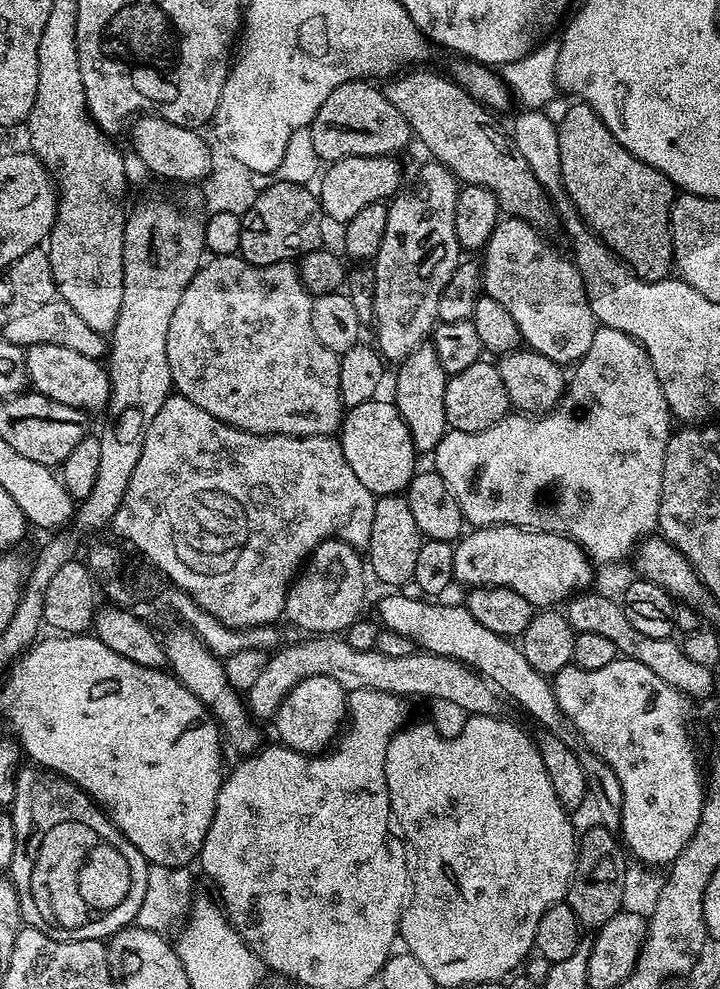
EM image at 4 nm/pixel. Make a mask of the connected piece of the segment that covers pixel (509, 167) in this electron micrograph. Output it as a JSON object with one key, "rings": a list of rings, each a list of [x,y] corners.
{"rings":[[[408,70],[389,79],[385,83],[389,84],[383,85],[382,91],[390,106],[394,106],[394,110],[398,110],[398,114],[402,114],[404,121],[411,126],[413,137],[424,143],[425,150],[432,155],[429,157],[446,166],[463,185],[477,184],[490,190],[490,194],[494,194],[500,203],[500,211],[505,217],[517,216],[519,220],[525,220],[535,228],[547,229],[547,224],[554,220],[553,203],[538,184],[538,176],[530,171],[530,166],[526,166],[526,158],[518,154],[511,139],[505,133],[503,136],[502,133],[495,132],[496,120],[492,117],[495,115],[474,97],[469,96],[453,79],[448,77],[447,80],[436,72],[416,71],[420,70]]]}

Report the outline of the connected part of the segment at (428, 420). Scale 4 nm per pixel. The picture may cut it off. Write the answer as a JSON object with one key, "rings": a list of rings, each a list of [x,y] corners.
{"rings":[[[430,342],[418,345],[408,357],[399,361],[397,368],[400,369],[396,372],[395,406],[410,430],[417,453],[435,453],[438,442],[449,431],[444,401],[449,376],[442,370],[442,362],[438,362],[438,354],[434,354],[434,346]]]}

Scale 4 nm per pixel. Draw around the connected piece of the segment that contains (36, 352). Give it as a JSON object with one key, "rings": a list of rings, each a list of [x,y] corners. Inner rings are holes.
{"rings":[[[30,346],[24,349],[24,365],[29,385],[46,398],[62,402],[62,406],[82,408],[89,414],[103,409],[110,395],[108,373],[100,360],[91,360],[78,350],[66,350],[66,346]]]}

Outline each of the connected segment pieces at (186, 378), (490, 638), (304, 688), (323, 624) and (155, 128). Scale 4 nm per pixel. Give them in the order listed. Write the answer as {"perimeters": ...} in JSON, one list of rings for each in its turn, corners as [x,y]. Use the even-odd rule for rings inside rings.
{"perimeters":[[[[238,254],[212,256],[207,262],[201,263],[186,290],[182,290],[182,299],[170,317],[170,330],[166,330],[166,362],[170,366],[173,389],[194,402],[194,406],[202,406],[206,414],[214,414],[214,418],[226,422],[231,428],[241,428],[259,436],[332,436],[346,415],[338,390],[340,357],[337,353],[326,350],[326,346],[322,346],[322,342],[318,342],[318,337],[314,335],[314,326],[310,326],[312,302],[313,297],[309,296],[300,280],[299,267],[291,260],[270,266],[254,266],[245,262]]],[[[400,594],[388,595],[392,596],[382,597],[376,608],[377,614],[380,615],[379,623],[384,628],[402,634],[417,649],[462,661],[491,681],[505,697],[508,695],[510,699],[517,700],[545,728],[545,733],[555,736],[566,747],[572,748],[579,755],[582,773],[585,774],[587,795],[596,803],[596,812],[600,815],[599,823],[605,828],[615,829],[622,822],[622,782],[618,782],[618,774],[614,774],[608,763],[585,745],[566,714],[562,714],[562,706],[558,706],[558,698],[554,698],[549,677],[534,670],[534,666],[526,662],[526,654],[522,654],[519,643],[513,642],[509,637],[494,634],[494,630],[486,630],[486,626],[477,622],[474,614],[470,614],[470,610],[463,603],[440,604],[444,602],[396,596]]],[[[306,678],[306,682],[298,682],[298,686],[294,686],[294,690],[290,690],[290,694],[286,694],[286,698],[277,706],[274,725],[283,747],[296,752],[319,754],[339,737],[347,715],[348,698],[341,684],[334,682],[334,678]]],[[[324,540],[305,561],[288,589],[285,619],[308,634],[333,635],[347,631],[363,613],[366,594],[364,572],[366,576],[365,565],[357,549],[341,540]]],[[[140,114],[131,121],[132,148],[136,156],[156,176],[164,180],[177,180],[180,184],[203,182],[211,172],[211,152],[209,142],[199,136],[192,126],[175,124],[155,114]]]]}

